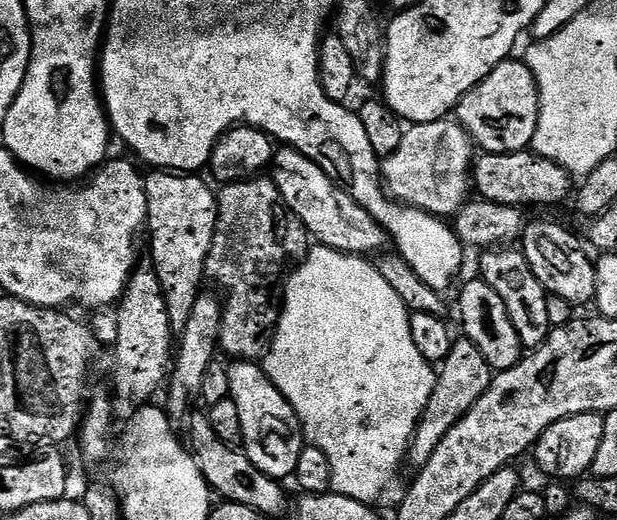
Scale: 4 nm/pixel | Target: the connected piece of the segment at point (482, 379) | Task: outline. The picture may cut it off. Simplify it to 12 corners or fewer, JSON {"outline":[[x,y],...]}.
{"outline":[[454,340],[413,432],[420,467],[489,390],[479,347]]}

